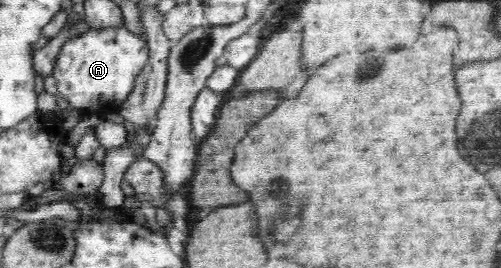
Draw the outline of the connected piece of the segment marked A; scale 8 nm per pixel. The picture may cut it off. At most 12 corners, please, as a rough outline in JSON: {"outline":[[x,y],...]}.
{"outline":[[127,28],[66,42],[59,94],[84,114],[118,111],[149,59]]}

